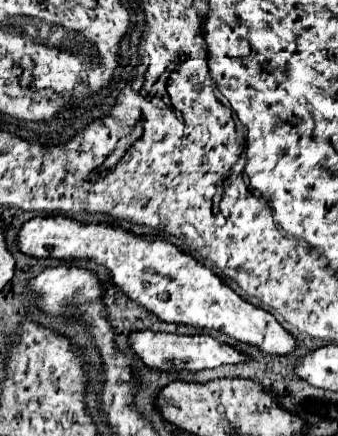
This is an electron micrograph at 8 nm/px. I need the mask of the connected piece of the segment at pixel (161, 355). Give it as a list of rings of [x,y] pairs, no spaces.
[[[139,331],[129,337],[133,351],[143,359],[145,365],[157,367],[161,371],[167,369],[187,369],[187,371],[201,371],[213,369],[221,365],[237,365],[245,363],[249,357],[239,349],[213,339],[211,335],[171,335],[171,333],[153,333],[153,331]]]

